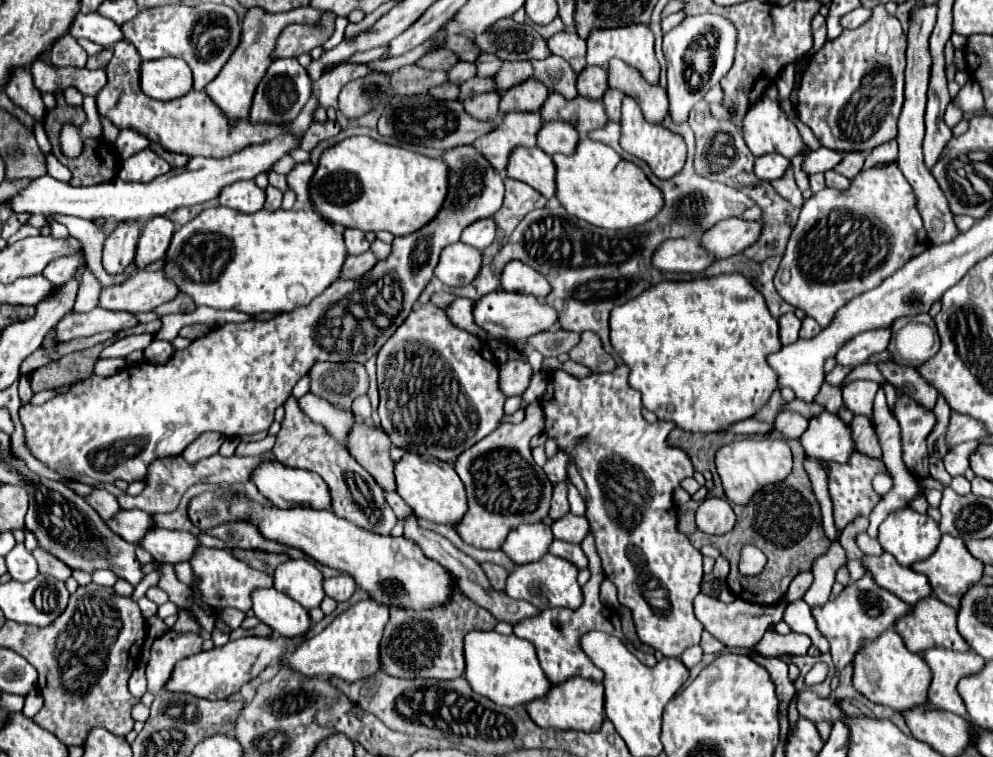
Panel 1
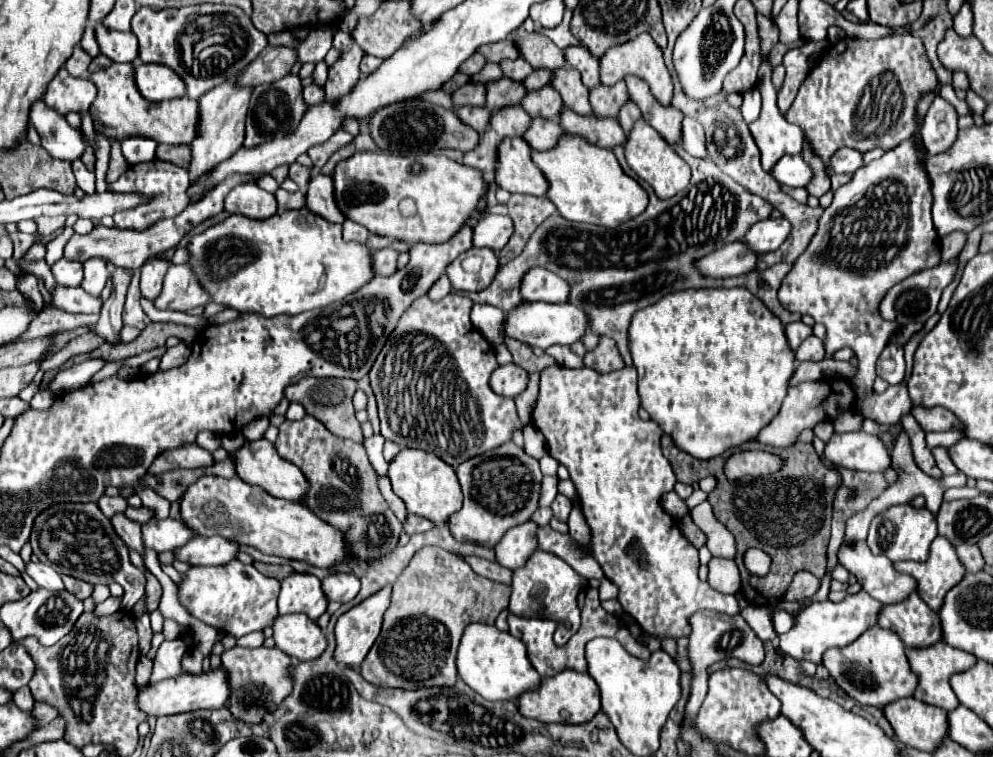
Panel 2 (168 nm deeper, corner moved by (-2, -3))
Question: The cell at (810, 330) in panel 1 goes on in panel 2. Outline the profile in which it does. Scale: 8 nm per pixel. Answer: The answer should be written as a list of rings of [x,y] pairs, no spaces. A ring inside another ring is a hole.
[[[816,336],[806,338],[806,342],[802,342],[802,346],[796,350],[796,360],[800,360],[800,362],[804,362],[804,360],[818,362],[822,358],[824,358],[824,346],[822,346],[822,340]]]

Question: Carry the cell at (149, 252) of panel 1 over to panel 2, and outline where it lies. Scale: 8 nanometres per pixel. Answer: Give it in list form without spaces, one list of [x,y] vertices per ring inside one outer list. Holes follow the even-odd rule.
[[[154,258],[154,262],[148,262],[142,266],[142,278],[140,278],[140,290],[142,296],[148,300],[156,300],[158,294],[162,292],[162,280],[168,270],[168,262],[162,258]]]

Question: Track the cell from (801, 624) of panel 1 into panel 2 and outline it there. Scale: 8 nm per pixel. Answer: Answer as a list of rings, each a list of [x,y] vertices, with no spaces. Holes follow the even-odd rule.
[[[772,610],[772,626],[774,626],[774,632],[780,636],[784,632],[788,632],[792,626],[794,626],[794,618],[792,614],[788,614],[786,610]]]

